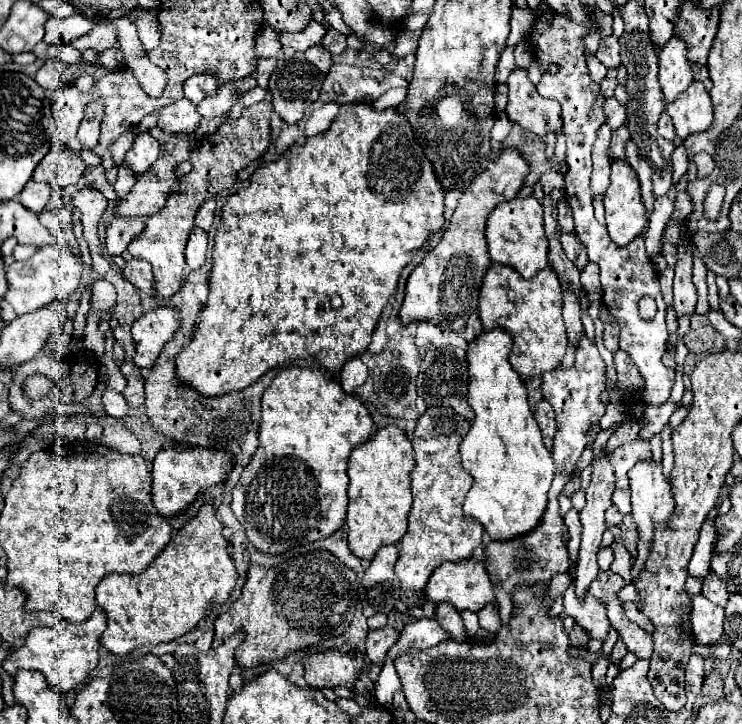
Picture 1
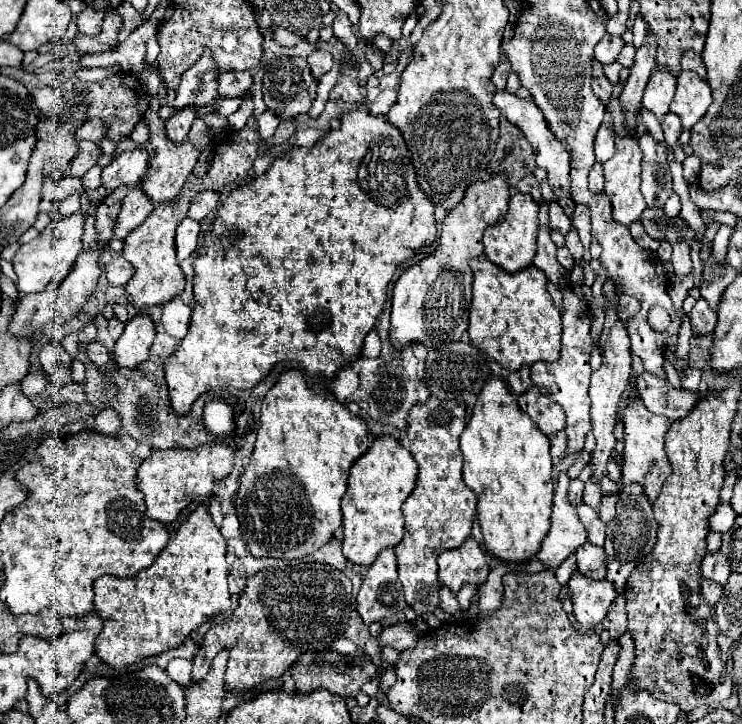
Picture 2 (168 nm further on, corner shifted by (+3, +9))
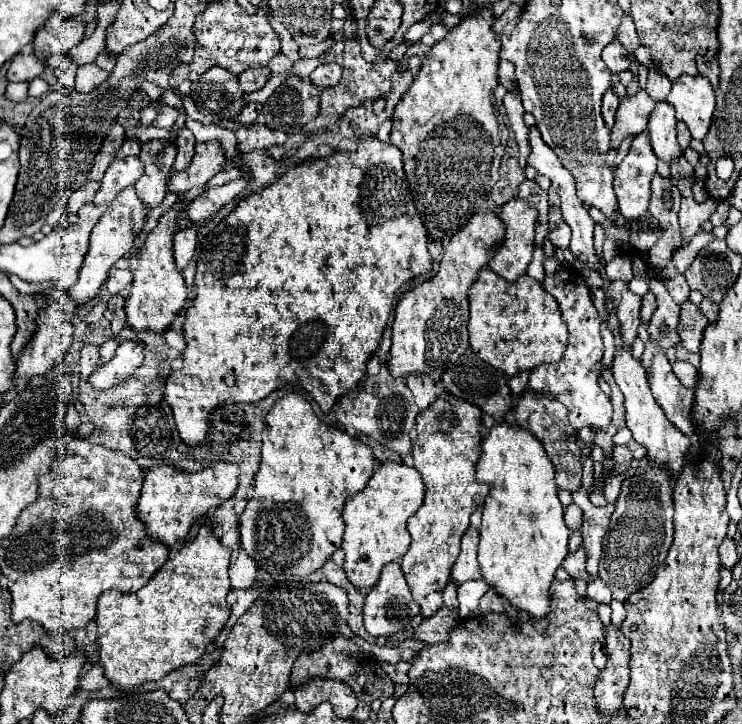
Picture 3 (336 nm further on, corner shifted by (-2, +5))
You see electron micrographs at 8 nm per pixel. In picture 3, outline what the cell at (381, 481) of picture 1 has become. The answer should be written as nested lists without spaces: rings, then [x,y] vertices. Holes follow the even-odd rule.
[[[384,460],[374,470],[366,488],[356,496],[346,500],[344,508],[344,542],[346,552],[344,570],[354,586],[360,590],[370,590],[388,562],[398,562],[410,546],[410,534],[406,530],[406,520],[420,508],[424,500],[424,482],[416,468],[402,462]]]

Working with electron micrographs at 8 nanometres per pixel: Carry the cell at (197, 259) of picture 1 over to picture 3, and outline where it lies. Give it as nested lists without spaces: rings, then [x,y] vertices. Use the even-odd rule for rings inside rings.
[[[190,226],[186,230],[180,230],[174,236],[174,260],[176,260],[176,266],[180,270],[186,268],[188,262],[192,260],[192,256],[194,256],[196,236],[198,236],[198,228],[196,226]]]

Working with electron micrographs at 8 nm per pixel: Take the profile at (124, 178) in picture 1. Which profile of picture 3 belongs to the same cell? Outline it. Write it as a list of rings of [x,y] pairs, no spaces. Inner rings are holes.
[[[134,186],[130,188],[124,188],[116,200],[110,204],[110,208],[104,212],[104,216],[96,222],[94,230],[92,230],[92,236],[90,236],[90,248],[88,248],[88,254],[84,258],[84,266],[80,268],[78,272],[78,282],[68,290],[68,296],[78,304],[78,306],[84,306],[92,300],[98,298],[98,292],[100,288],[104,286],[106,278],[108,278],[108,270],[124,256],[130,252],[132,248],[132,242],[134,242],[134,236],[140,232],[140,228],[144,226],[144,220],[146,220],[146,210],[142,210],[140,202],[138,202],[138,196],[136,196],[136,190]]]

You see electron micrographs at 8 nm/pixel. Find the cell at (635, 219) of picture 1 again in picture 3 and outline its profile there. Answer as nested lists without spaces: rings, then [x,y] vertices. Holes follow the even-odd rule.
[[[648,132],[632,140],[630,152],[614,170],[614,192],[618,196],[620,214],[626,220],[636,220],[646,214],[650,200],[650,180],[656,172],[658,158],[650,146]]]

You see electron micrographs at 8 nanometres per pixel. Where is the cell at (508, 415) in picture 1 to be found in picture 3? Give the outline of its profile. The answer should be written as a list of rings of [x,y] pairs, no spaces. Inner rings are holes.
[[[494,424],[482,438],[476,480],[490,486],[484,500],[478,546],[484,580],[500,596],[508,598],[514,608],[534,618],[544,616],[550,612],[550,582],[568,554],[570,530],[562,518],[564,508],[558,500],[554,466],[542,442],[518,424]]]

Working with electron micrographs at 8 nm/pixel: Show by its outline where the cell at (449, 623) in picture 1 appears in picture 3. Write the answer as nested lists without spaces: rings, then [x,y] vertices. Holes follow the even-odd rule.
[[[450,580],[448,586],[444,588],[444,606],[454,610],[458,614],[458,600],[456,600],[456,584]]]

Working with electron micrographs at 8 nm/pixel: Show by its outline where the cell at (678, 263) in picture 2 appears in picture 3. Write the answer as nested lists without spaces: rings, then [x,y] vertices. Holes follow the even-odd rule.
[[[686,178],[686,180],[672,180],[680,192],[682,192],[682,206],[680,206],[680,212],[678,212],[678,220],[680,220],[680,238],[682,238],[682,244],[688,244],[700,230],[700,226],[710,220],[710,214],[712,210],[716,208],[716,202],[702,202],[698,204],[694,198],[692,198],[692,182],[694,178]]]

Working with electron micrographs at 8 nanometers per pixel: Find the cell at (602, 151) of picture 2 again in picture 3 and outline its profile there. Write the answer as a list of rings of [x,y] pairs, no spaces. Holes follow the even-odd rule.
[[[640,90],[632,98],[622,98],[616,112],[616,124],[612,128],[612,148],[618,148],[628,134],[640,134],[654,106],[656,102],[646,94],[646,90]]]

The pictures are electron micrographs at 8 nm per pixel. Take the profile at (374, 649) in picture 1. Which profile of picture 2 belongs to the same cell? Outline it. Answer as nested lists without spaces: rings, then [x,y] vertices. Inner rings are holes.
[[[399,622],[395,626],[383,628],[383,632],[381,632],[381,642],[385,646],[393,646],[397,650],[411,650],[413,646],[417,646],[417,640],[419,640],[417,630],[413,628],[413,624],[409,626],[407,622],[405,624]]]

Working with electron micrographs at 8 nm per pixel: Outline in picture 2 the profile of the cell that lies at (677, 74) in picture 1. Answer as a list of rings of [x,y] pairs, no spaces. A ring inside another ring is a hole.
[[[663,68],[655,70],[649,78],[641,106],[651,114],[655,114],[659,122],[663,122],[663,116],[669,112],[669,104],[675,94],[675,84],[677,84],[677,78]]]

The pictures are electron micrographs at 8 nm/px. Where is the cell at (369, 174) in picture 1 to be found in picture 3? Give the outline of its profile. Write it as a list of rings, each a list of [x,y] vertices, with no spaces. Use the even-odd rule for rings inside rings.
[[[368,134],[358,138],[356,152],[340,152],[326,158],[310,158],[304,162],[294,164],[288,168],[274,184],[268,184],[262,188],[260,194],[250,194],[248,198],[240,200],[236,208],[204,238],[198,240],[198,270],[196,270],[196,298],[192,306],[186,310],[186,322],[184,322],[184,336],[186,336],[186,350],[184,350],[184,366],[178,372],[172,372],[166,380],[164,398],[172,408],[180,438],[186,444],[204,444],[208,440],[208,414],[222,404],[228,402],[258,402],[266,398],[272,390],[284,386],[284,384],[300,384],[304,390],[308,390],[314,400],[320,404],[322,412],[330,412],[334,402],[346,394],[348,390],[356,388],[358,382],[366,376],[366,362],[376,352],[382,332],[388,324],[392,302],[396,296],[396,290],[412,280],[414,276],[426,274],[432,270],[432,256],[428,252],[428,232],[422,222],[422,216],[418,214],[412,192],[406,182],[406,174],[402,168],[402,152],[390,144],[382,142],[376,136]]]

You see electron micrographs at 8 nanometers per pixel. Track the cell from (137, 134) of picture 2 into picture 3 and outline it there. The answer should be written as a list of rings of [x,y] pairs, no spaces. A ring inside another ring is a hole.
[[[164,106],[162,108],[162,112],[158,114],[158,118],[152,122],[156,128],[172,128],[172,124],[174,124],[174,120],[178,118],[178,112],[174,110],[174,108],[168,108],[168,106]]]

